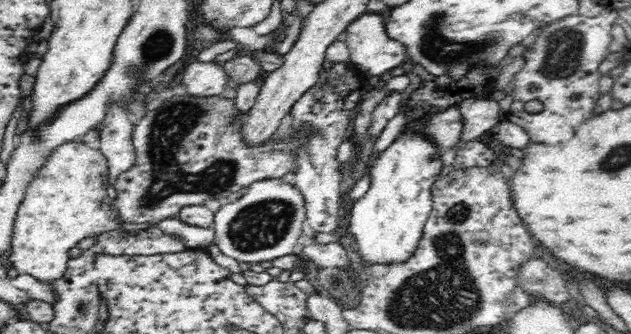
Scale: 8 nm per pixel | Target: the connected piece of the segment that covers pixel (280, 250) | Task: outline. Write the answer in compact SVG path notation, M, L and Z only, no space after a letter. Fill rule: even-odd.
M286 178L254 182L235 201L215 212L212 229L216 247L233 260L252 264L293 254L301 245L305 206L302 193Z

